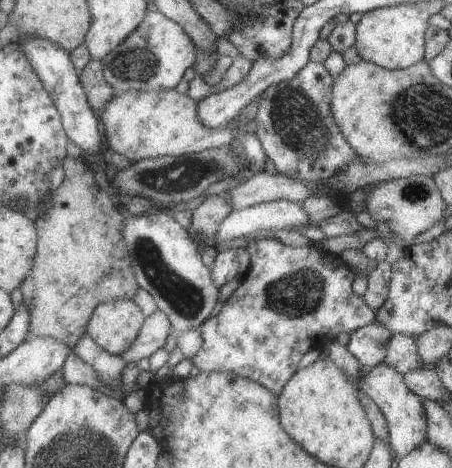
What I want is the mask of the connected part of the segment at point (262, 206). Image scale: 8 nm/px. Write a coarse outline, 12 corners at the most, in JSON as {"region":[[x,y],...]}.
{"region":[[263,202],[229,213],[218,245],[262,229],[298,231],[309,215],[300,202]]}

